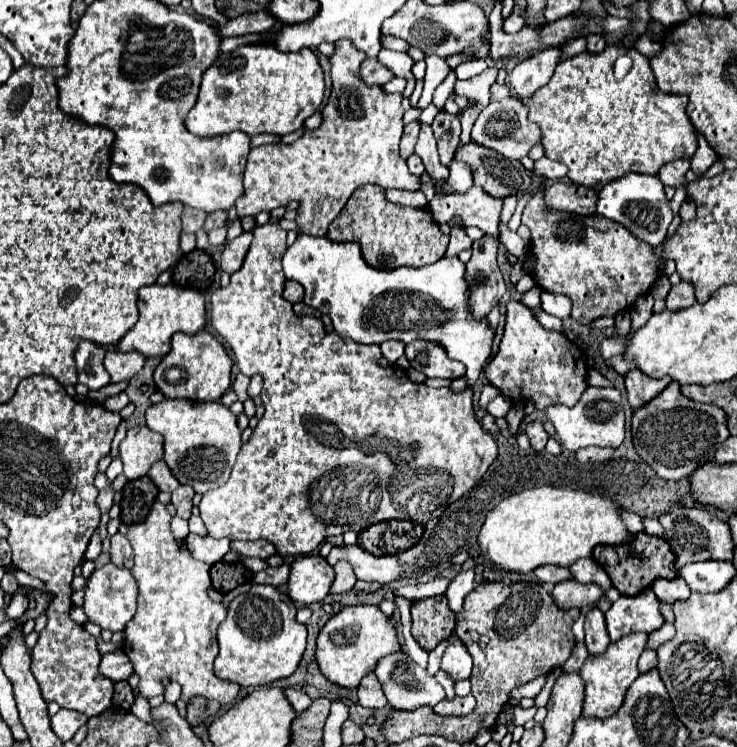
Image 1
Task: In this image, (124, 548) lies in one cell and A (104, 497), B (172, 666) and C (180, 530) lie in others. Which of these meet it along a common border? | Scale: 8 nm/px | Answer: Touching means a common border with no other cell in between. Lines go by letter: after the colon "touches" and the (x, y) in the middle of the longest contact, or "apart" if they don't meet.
A: apart
B: touches (132, 550)
C: apart

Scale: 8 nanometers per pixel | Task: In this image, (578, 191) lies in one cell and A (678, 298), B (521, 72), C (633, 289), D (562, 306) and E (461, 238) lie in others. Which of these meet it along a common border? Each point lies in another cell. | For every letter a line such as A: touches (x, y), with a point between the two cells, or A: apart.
A: apart
B: apart
C: touches (563, 210)
D: apart
E: apart

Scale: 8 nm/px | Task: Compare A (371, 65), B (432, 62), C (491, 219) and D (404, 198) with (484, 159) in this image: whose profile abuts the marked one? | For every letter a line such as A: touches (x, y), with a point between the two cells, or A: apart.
A: apart
B: apart
C: touches (487, 193)
D: apart

